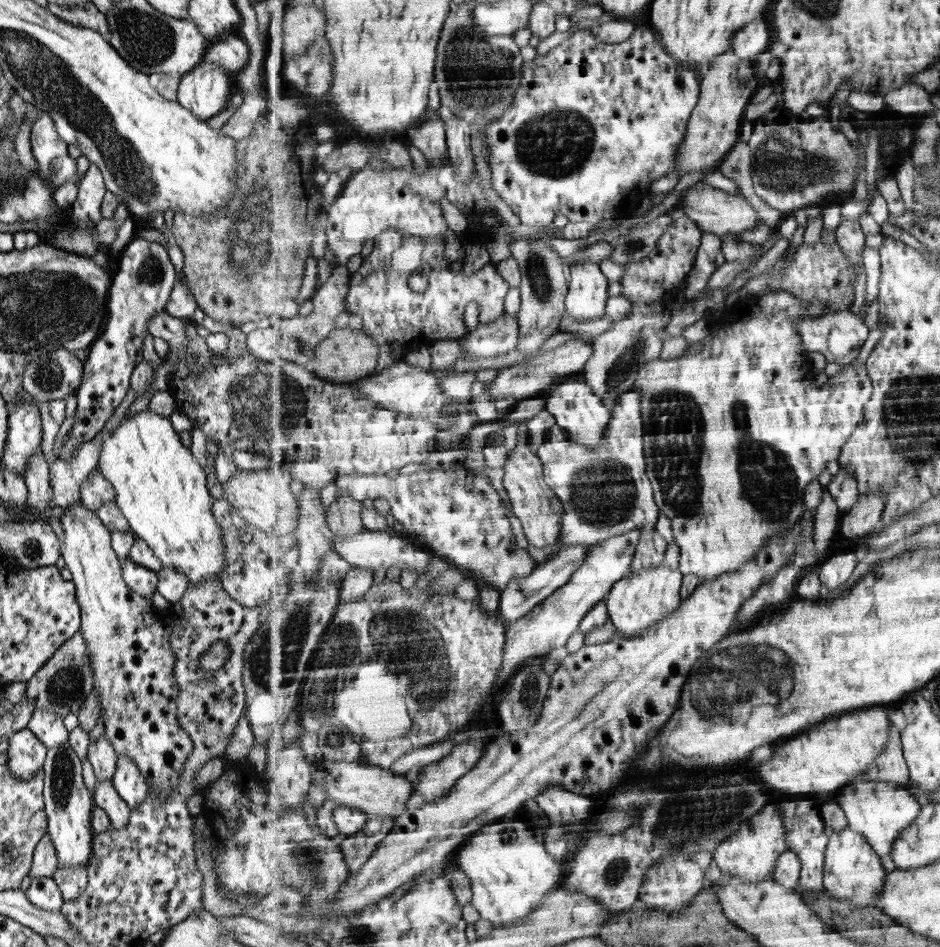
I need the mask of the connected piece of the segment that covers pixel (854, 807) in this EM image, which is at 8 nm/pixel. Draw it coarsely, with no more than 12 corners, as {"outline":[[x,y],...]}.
{"outline":[[869,774],[833,800],[879,856],[922,812],[907,788]]}

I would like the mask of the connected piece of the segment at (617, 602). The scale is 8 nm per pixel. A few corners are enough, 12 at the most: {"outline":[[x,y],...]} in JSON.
{"outline":[[663,563],[616,582],[610,621],[639,637],[682,605],[684,576]]}

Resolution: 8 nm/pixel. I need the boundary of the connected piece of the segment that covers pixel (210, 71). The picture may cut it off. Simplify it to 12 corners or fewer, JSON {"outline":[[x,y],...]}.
{"outline":[[201,61],[179,79],[176,101],[198,119],[215,116],[234,77]]}

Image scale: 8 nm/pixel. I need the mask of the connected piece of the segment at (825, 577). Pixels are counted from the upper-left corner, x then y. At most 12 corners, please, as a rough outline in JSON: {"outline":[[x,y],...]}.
{"outline":[[834,553],[821,562],[820,586],[835,590],[851,578],[859,558]]}

